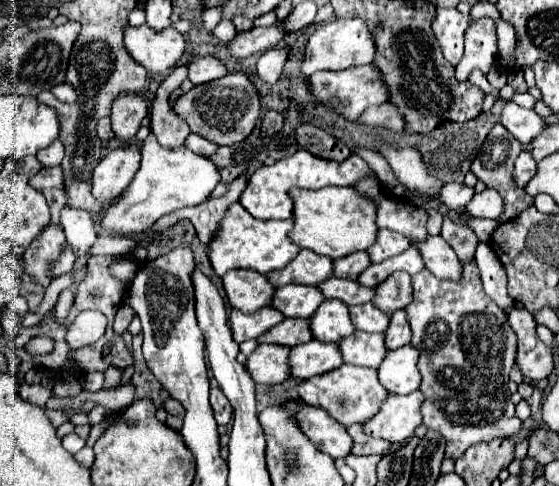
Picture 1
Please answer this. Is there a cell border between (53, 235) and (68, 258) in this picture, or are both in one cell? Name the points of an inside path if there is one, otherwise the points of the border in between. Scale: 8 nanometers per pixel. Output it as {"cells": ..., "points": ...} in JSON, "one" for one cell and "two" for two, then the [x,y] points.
{"cells":"two","points":[[53,279],[53,276],[51,275],[53,265],[56,263],[56,260],[62,255],[62,252],[65,250],[65,245],[67,245]]}

